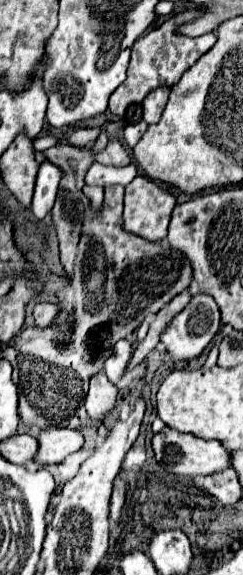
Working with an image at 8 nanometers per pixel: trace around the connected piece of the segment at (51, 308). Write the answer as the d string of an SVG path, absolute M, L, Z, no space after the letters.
M35 303L33 317L35 317L37 327L45 329L45 327L53 325L53 321L57 319L57 313L59 313L59 305L57 303Z

